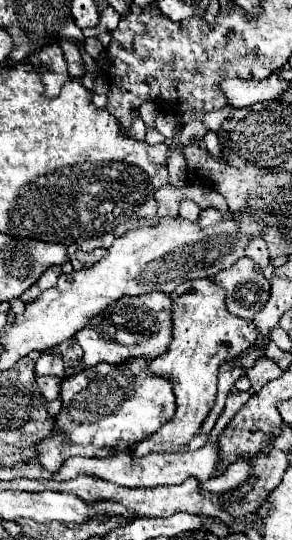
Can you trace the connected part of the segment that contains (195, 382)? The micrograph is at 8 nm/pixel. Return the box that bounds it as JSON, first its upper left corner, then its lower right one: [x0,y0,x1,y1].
[132,279,258,461]

